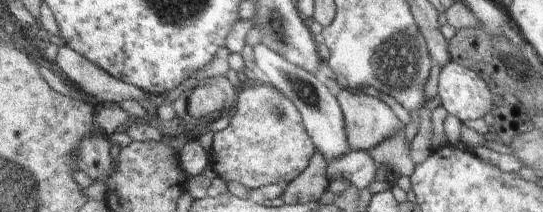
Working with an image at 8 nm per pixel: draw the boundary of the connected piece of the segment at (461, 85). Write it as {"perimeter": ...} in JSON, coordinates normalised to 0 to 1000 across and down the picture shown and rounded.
{"perimeter":[[[832,292],[812,344],[810,458],[827,538],[853,575],[908,533],[910,439],[884,344]]]}

